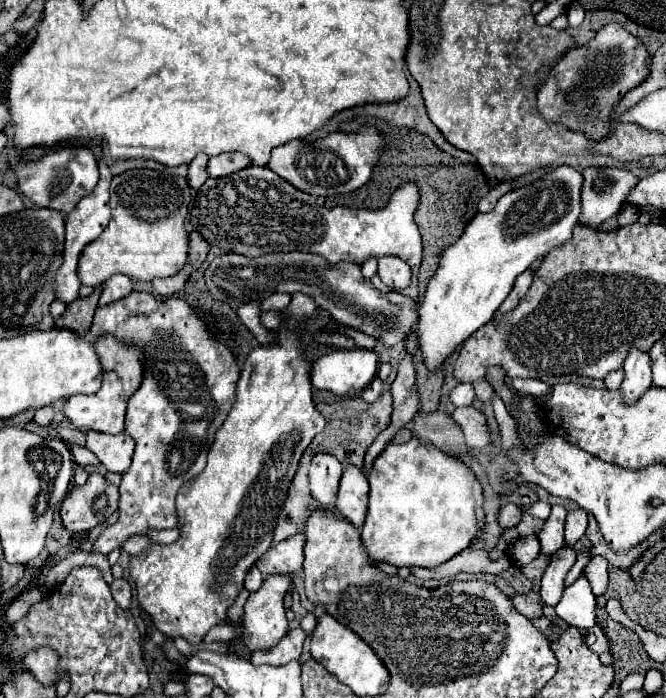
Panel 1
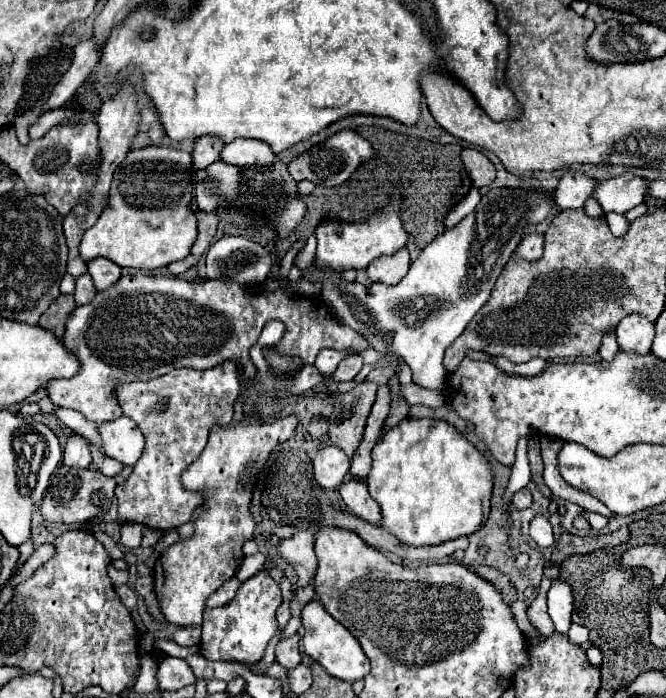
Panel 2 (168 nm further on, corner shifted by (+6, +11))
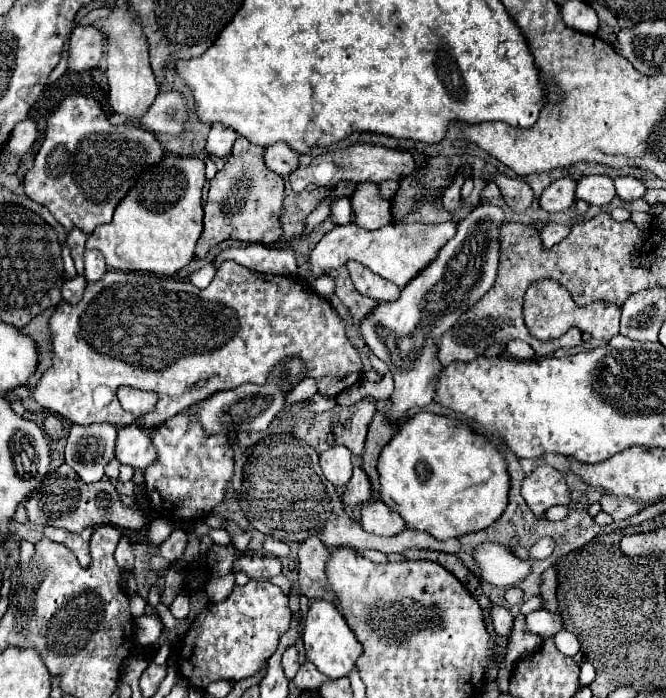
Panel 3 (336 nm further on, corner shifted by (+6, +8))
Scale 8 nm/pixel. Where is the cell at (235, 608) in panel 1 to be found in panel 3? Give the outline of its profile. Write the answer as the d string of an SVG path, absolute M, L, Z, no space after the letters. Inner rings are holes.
M229 573L225 577L211 577L209 583L205 583L205 591L211 601L227 599L233 587L235 587L235 573Z

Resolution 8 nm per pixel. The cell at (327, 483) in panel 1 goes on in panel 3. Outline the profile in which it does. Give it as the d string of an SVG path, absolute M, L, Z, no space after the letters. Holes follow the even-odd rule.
M335 445L321 453L321 469L327 481L331 481L335 487L347 485L347 481L353 475L353 461L351 451L343 445Z

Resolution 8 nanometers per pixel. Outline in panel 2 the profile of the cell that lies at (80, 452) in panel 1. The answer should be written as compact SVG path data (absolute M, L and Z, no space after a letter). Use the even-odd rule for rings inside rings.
M103 456L101 474L105 474L105 476L115 476L115 474L117 474L121 468L123 468L123 464L121 464L121 462L117 462L117 460L111 460L111 458Z

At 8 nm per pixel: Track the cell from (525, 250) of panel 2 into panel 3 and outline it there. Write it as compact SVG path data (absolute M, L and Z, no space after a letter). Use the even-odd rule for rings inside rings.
M549 223L541 231L541 237L543 237L543 245L545 247L553 247L557 241L563 241L567 235L569 235L569 227L567 225L559 225L559 223Z

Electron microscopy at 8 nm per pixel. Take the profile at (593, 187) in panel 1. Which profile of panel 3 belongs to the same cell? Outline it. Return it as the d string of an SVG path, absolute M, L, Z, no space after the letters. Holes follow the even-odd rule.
M565 177L565 179L557 179L553 181L539 197L539 205L549 211L567 211L573 203L575 203L575 195L573 195L573 183L575 179Z

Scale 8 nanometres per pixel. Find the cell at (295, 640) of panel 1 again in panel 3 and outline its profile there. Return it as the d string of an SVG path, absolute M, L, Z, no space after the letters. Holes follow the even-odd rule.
M289 647L283 653L283 669L285 669L285 677L287 679L293 679L295 673L299 671L299 655L297 655L295 647Z

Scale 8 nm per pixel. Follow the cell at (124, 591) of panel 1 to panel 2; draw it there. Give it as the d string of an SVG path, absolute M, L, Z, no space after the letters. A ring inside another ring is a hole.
M127 584L115 586L115 592L117 592L117 596L121 598L121 602L123 602L127 608L133 608L133 606L135 606L137 596L135 596L135 592L133 592L133 590L131 590Z

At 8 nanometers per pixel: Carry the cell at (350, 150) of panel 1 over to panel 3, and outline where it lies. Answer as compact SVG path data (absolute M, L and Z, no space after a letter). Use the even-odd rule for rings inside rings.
M357 143L353 147L315 157L307 169L297 169L289 175L289 185L291 185L291 191L301 193L301 191L305 191L305 187L309 183L313 183L317 187L333 187L333 185L337 185L339 181L345 181L345 179L355 181L355 183L365 183L365 181L381 183L381 181L387 181L387 179L399 181L401 177L407 177L415 167L417 167L415 157L409 151L395 151L395 149L387 149L387 147L379 147L379 145ZM321 163L327 165L327 167L317 169L317 165L321 165Z

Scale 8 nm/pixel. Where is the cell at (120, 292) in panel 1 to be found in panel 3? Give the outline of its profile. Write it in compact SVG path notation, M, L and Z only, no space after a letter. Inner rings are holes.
M85 251L85 279L87 281L97 281L101 279L101 275L105 275L107 265L105 265L105 257L101 255L101 251Z

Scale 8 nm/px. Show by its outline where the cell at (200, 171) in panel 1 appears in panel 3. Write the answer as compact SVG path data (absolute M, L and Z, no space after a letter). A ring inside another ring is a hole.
M215 123L209 131L209 139L207 139L207 151L217 155L217 157L227 157L233 143L237 141L237 131L233 131L231 127L223 127L221 123Z

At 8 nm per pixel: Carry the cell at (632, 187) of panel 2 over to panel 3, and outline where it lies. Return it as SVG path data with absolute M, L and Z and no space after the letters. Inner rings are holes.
M585 175L575 185L575 197L587 201L589 205L605 207L615 197L613 179L603 175Z

